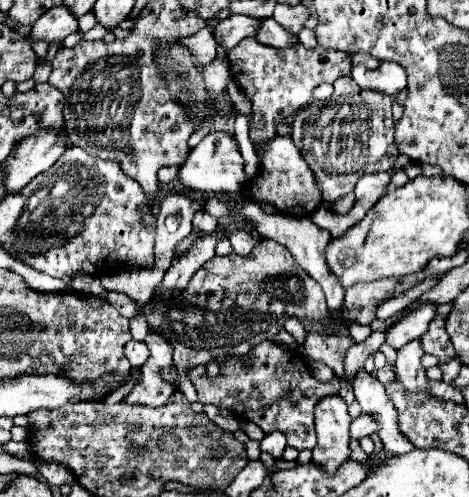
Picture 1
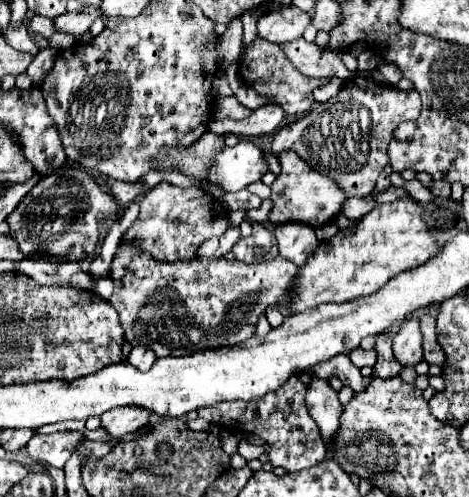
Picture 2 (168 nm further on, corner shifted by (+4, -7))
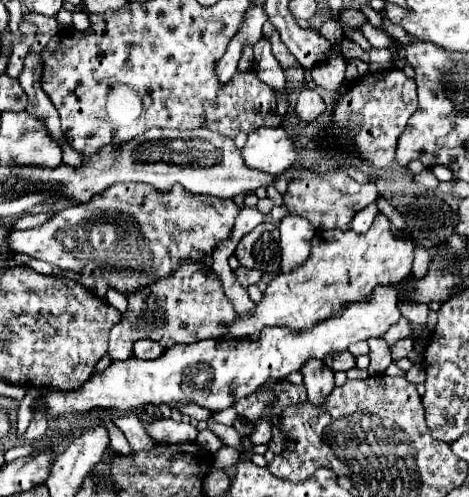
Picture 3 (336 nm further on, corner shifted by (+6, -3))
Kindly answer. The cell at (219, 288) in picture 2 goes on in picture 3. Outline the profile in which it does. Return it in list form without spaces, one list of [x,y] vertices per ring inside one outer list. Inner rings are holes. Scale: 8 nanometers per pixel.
[[[185,263],[181,271],[173,271],[173,275],[159,279],[157,283],[145,287],[145,291],[137,291],[137,295],[129,295],[127,301],[127,319],[117,323],[109,337],[109,357],[113,363],[131,357],[133,343],[143,337],[157,339],[163,347],[219,337],[221,331],[225,331],[221,323],[229,323],[235,315],[233,305],[223,293],[219,277],[213,271],[209,271],[209,275],[201,275],[195,263]]]

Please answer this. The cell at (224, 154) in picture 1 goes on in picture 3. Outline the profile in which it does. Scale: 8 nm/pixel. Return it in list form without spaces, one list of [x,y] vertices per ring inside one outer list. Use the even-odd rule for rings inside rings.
[[[259,127],[249,133],[243,155],[249,167],[269,173],[283,173],[299,159],[295,141],[283,127]]]

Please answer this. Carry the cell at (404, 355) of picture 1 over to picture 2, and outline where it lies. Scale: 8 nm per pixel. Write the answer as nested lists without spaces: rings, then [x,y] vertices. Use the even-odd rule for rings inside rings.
[[[411,317],[403,323],[403,327],[393,339],[393,355],[403,367],[415,367],[419,361],[423,361],[419,319]]]

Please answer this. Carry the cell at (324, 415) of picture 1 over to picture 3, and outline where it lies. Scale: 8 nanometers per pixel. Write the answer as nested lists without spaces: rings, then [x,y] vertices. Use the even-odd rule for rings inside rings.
[[[309,359],[305,367],[301,367],[303,375],[303,385],[307,387],[309,393],[309,403],[317,403],[317,407],[325,401],[325,395],[333,391],[333,371],[325,367],[321,359]]]

